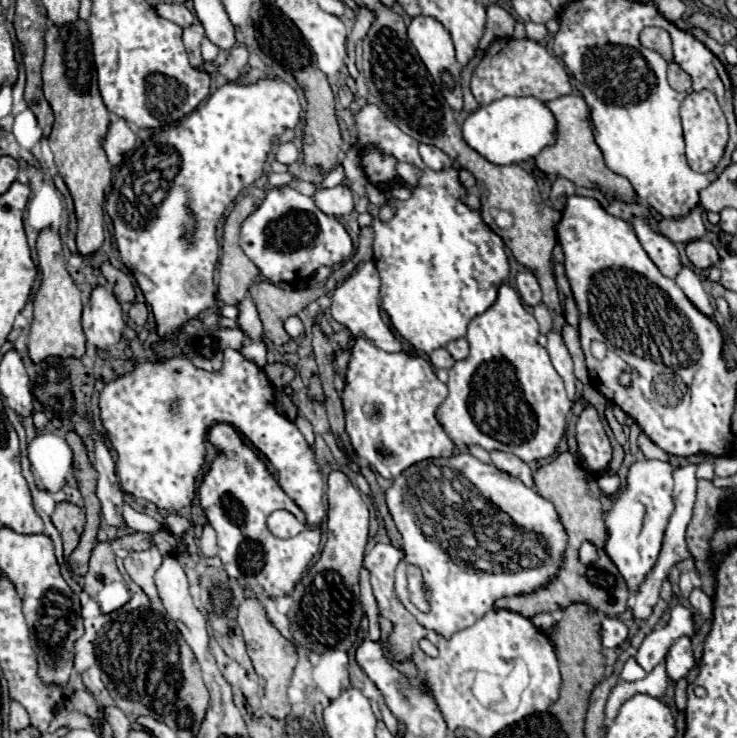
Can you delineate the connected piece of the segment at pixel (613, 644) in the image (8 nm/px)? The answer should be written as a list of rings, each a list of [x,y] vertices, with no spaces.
[[[604,618],[602,620],[602,644],[604,648],[618,648],[624,644],[628,636],[628,628],[618,618]]]

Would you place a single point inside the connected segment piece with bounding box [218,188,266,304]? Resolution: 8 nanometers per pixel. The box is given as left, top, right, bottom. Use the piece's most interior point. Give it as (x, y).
(237, 271)

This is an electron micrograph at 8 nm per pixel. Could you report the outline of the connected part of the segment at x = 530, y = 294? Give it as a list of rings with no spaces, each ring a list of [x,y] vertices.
[[[520,272],[516,276],[516,288],[518,288],[518,294],[522,298],[524,304],[528,306],[536,306],[540,304],[540,298],[542,298],[542,292],[540,292],[540,286],[538,286],[538,280],[532,272]]]

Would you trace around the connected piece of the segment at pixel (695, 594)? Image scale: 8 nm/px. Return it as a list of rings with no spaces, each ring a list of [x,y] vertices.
[[[694,588],[694,590],[692,590],[690,604],[694,606],[696,612],[702,614],[704,620],[710,620],[710,618],[712,618],[712,600],[710,600],[700,588]]]

